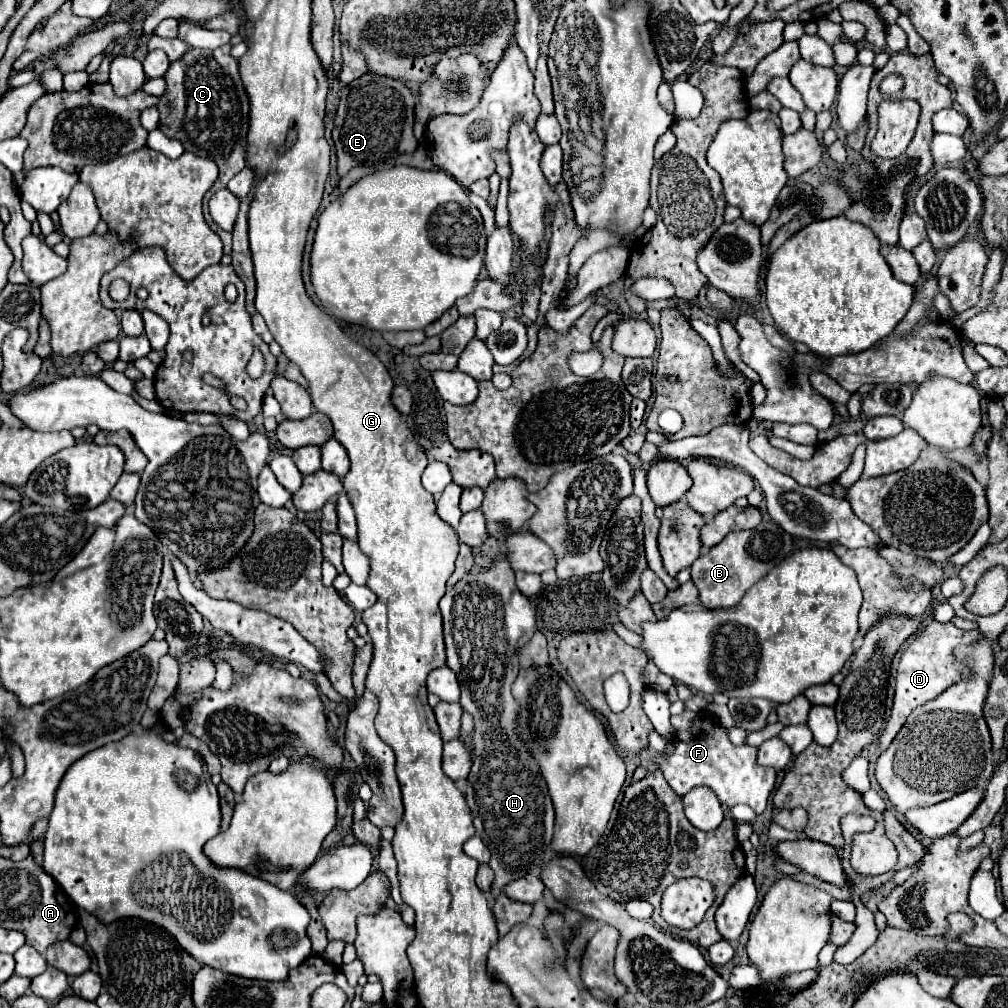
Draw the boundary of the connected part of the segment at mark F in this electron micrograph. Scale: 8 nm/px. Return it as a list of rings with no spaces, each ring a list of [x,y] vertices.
[[[699,711],[689,729],[675,733],[673,747],[671,755],[661,755],[657,759],[657,767],[663,771],[667,783],[677,795],[683,797],[693,787],[707,785],[727,807],[745,803],[757,815],[765,811],[769,793],[775,787],[775,769],[757,765],[757,747],[735,747],[727,737],[727,729],[721,727],[711,715],[703,715]]]

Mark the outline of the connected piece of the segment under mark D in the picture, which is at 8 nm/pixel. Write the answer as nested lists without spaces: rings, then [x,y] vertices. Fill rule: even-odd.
[[[929,621],[921,631],[917,631],[917,635],[903,649],[899,665],[897,665],[893,709],[891,709],[887,727],[879,737],[881,751],[885,751],[891,745],[891,741],[895,739],[895,735],[899,733],[905,719],[909,717],[909,713],[915,707],[923,705],[925,701],[935,699],[943,689],[947,689],[947,685],[953,683],[953,679],[959,679],[959,675],[963,675],[963,667],[953,657],[953,647],[957,647],[961,643],[969,645],[969,643],[977,641],[979,637],[981,637],[979,631],[961,631],[953,623],[937,623],[937,621]]]

